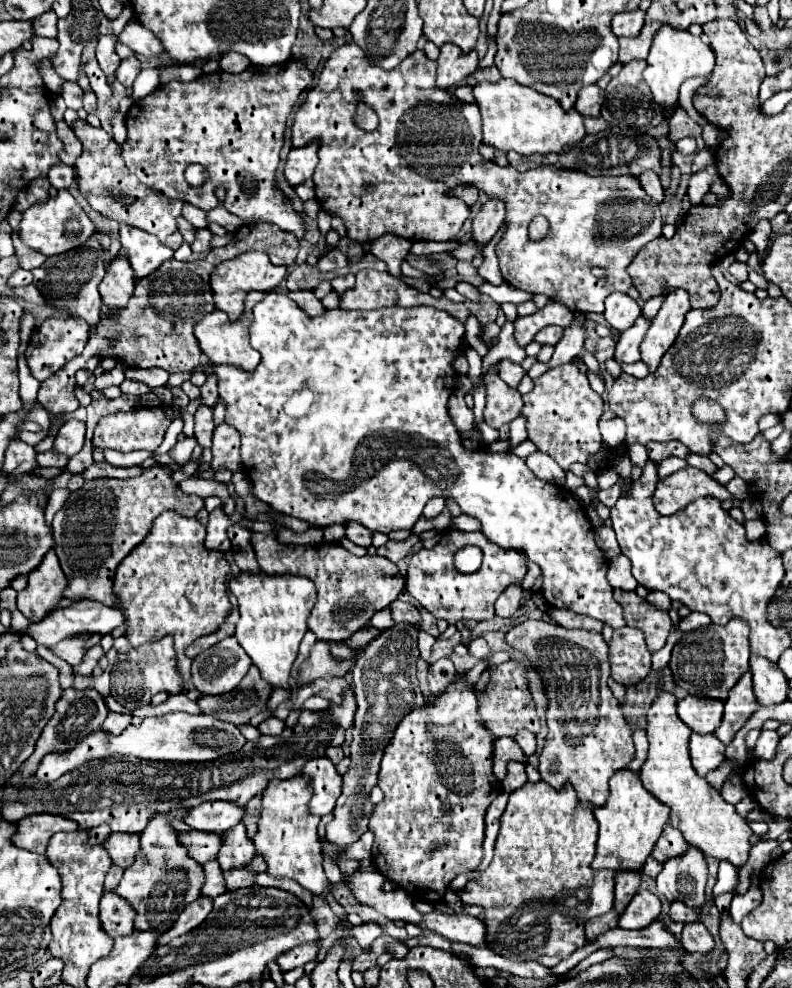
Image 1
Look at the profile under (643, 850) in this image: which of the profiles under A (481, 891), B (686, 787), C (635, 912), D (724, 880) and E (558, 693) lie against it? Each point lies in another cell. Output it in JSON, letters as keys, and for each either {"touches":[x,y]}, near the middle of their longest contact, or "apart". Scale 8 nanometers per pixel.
{"A":{"touches":[596,845]},"B":{"touches":[655,797]},"C":"apart","D":"apart","E":{"touches":[608,787]}}

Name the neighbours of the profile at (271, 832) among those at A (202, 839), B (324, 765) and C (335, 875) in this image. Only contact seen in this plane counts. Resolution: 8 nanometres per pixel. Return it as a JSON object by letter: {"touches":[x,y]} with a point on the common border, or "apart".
{"A":"apart","B":{"touches":[310,796]},"C":{"touches":[325,871]}}

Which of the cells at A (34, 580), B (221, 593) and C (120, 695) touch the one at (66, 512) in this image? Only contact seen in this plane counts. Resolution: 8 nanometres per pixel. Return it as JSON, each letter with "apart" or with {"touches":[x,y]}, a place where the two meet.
{"A":{"touches":[57,556]},"B":{"touches":[139,543]},"C":"apart"}

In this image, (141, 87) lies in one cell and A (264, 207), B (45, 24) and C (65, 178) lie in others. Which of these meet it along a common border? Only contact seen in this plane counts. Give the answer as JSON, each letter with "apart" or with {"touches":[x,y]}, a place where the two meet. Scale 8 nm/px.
{"A":{"touches":[147,94]},"B":"apart","C":"apart"}

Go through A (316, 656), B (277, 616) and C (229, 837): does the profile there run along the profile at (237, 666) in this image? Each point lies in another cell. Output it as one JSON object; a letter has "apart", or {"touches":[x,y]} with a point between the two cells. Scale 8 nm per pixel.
{"A":"apart","B":{"touches":[243,649]},"C":"apart"}

